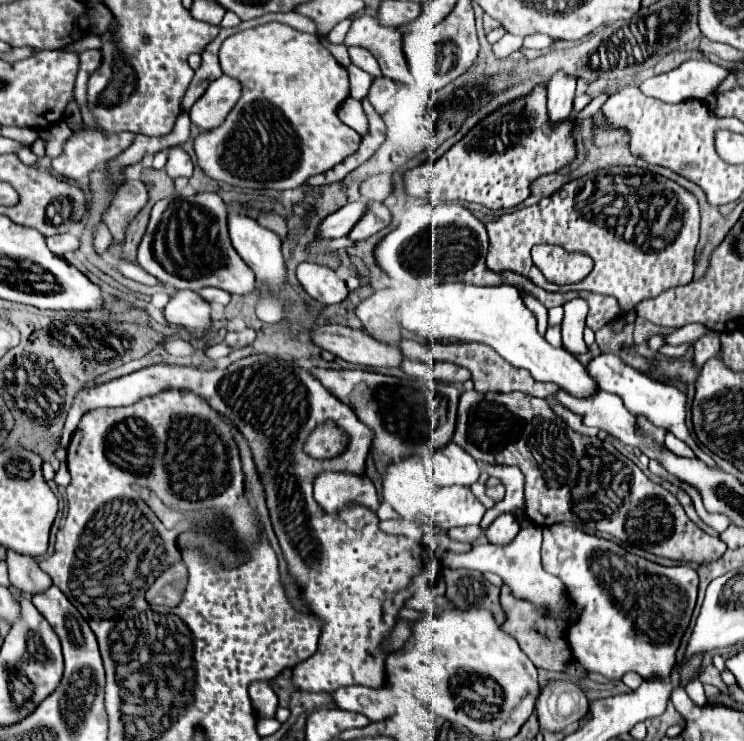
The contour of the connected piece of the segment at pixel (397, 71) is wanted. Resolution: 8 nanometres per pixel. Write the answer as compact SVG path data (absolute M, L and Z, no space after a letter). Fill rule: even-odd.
M360 15L352 21L344 45L368 49L378 59L384 77L412 85L412 75L402 51L402 35L394 27L382 27L372 15Z

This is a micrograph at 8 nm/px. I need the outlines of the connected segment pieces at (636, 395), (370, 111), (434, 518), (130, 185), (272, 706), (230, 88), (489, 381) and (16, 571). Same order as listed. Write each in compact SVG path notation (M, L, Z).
M600 353L598 357L594 357L586 365L586 371L592 375L592 381L598 385L598 389L604 389L604 391L610 391L610 393L620 395L620 399L624 401L624 405L628 407L628 411L632 411L632 415L636 415L636 417L644 415L650 423L654 423L658 427L664 427L666 431L670 431L672 435L676 435L680 441L684 441L696 453L698 459L706 461L710 467L716 465L712 461L712 457L706 455L696 445L696 441L690 437L690 433L686 429L686 395L680 389L676 389L674 385L664 385L664 383L658 383L658 381L650 379L648 375L644 375L644 373L636 371L634 367L626 365L614 353Z
M367 98L362 100L362 106L368 119L370 119L370 133L372 133L372 131L374 131L374 133L376 133L376 131L380 131L380 135L382 135L382 139L384 139L384 135L386 135L386 127L384 127L384 121L380 119L379 115L376 113Z
M410 455L400 461L394 461L386 465L384 479L382 479L382 497L388 505L392 505L402 519L426 523L436 529L452 529L452 527L464 527L464 525L478 525L486 513L486 507L472 495L470 487L438 487L426 467L422 457Z
M128 179L114 195L110 205L106 207L102 221L108 225L114 243L120 245L124 243L126 229L130 221L146 207L148 203L148 189L140 179Z
M254 681L248 687L252 705L258 711L258 715L262 715L262 717L274 717L274 711L278 707L278 697L274 693L264 693L264 689L271 691L271 687L268 686L268 681Z
M228 75L218 77L206 93L192 105L190 121L202 131L218 127L240 99L240 83Z
M402 341L400 343L402 353L408 359L414 361L452 361L460 367L466 367L472 373L472 381L474 381L474 389L480 393L486 391L500 391L500 393L510 393L510 391L522 391L526 395L532 397L548 397L552 395L552 391L556 391L558 387L554 383L540 383L536 381L532 375L528 375L528 371L524 369L516 369L510 363L504 363L504 359L500 359L500 355L496 355L496 351L488 349L486 345L478 345L478 343L466 343L466 345L438 345L438 347L430 347L430 343L418 343L418 341Z
M12 549L6 551L6 563L8 563L8 573L10 573L10 583L22 593L38 593L44 591L46 587L52 585L50 577L38 567L34 557L20 555Z

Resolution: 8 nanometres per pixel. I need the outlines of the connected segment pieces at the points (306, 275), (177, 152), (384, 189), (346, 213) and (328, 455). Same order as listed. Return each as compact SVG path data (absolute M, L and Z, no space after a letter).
M300 263L298 279L300 279L304 291L312 299L316 299L324 305L342 303L348 297L346 283L328 267L322 267L316 263Z
M174 147L174 149L170 149L168 153L170 153L170 155L168 155L168 163L166 163L164 171L166 171L172 179L178 179L178 177L190 179L194 165L192 165L190 157L186 155L186 151L184 151L182 147Z
M376 175L376 177L370 177L360 187L362 197L368 199L368 201L384 201L386 197L392 195L392 191L394 191L392 175Z
M354 201L354 203L344 205L342 209L338 209L336 213L332 213L324 219L324 223L318 229L320 237L324 237L324 239L346 237L352 231L352 227L364 217L366 211L368 211L366 201Z
M324 421L310 433L304 445L304 453L314 459L332 459L340 455L346 447L348 447L348 435L340 427L336 427L336 423Z

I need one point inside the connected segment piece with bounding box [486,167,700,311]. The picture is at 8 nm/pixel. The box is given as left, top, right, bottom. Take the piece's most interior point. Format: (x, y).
(576, 217)

